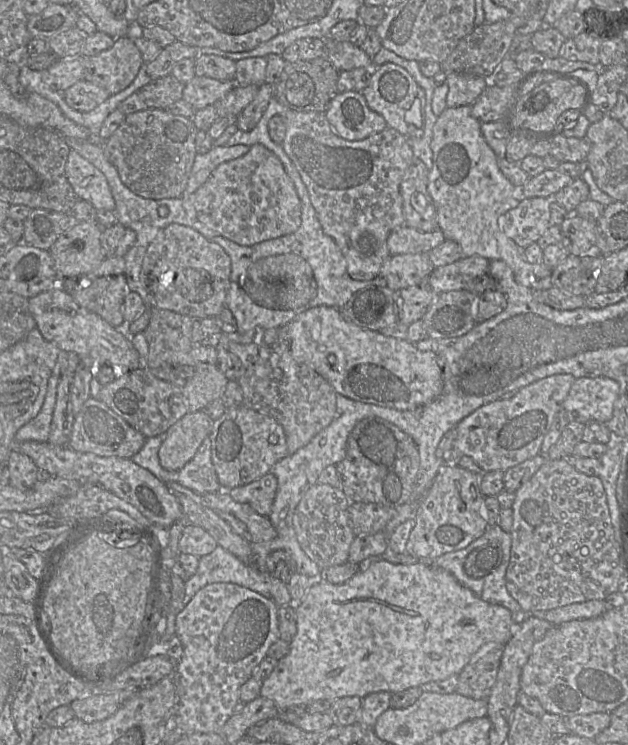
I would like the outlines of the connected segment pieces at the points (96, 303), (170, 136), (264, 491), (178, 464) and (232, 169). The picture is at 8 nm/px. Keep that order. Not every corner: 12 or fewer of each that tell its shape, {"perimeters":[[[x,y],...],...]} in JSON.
{"perimeters":[[[125,274],[96,278],[72,297],[114,328],[123,325]],[[127,115],[101,143],[134,194],[179,198],[197,155],[190,118]],[[271,472],[225,490],[268,517],[277,491]],[[188,412],[163,435],[160,465],[180,470],[196,454],[213,421]],[[255,144],[195,192],[197,218],[241,245],[292,234],[301,201]]]}

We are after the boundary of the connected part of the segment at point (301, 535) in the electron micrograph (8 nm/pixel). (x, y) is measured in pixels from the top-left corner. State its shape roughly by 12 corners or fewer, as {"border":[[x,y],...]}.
{"border":[[315,484],[295,508],[299,546],[320,569],[348,561],[351,502]]}

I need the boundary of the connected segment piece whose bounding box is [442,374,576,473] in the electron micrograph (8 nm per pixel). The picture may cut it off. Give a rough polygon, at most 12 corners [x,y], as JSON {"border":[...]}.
{"border":[[548,376],[454,427],[444,463],[484,473],[538,455],[575,379]]}

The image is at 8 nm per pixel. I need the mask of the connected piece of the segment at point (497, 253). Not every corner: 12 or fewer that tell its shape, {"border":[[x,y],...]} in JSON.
{"border":[[472,106],[433,127],[428,192],[463,257],[502,260],[532,290],[558,266],[531,263],[499,219],[524,199]]}

